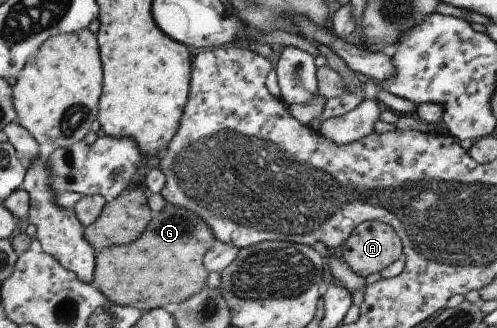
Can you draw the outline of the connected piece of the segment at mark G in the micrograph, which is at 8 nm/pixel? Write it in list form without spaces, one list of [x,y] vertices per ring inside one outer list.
[[[166,205],[136,240],[98,253],[94,285],[114,303],[137,310],[180,304],[205,287],[203,255],[214,241],[206,222],[178,206]]]

